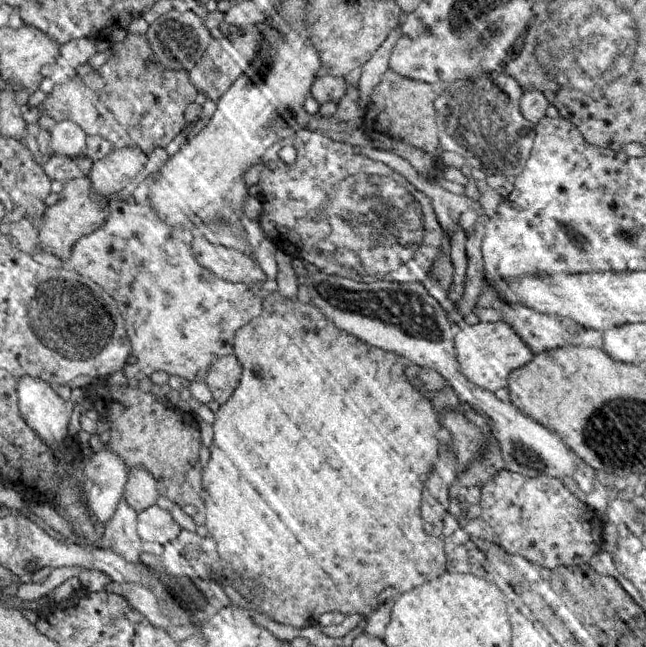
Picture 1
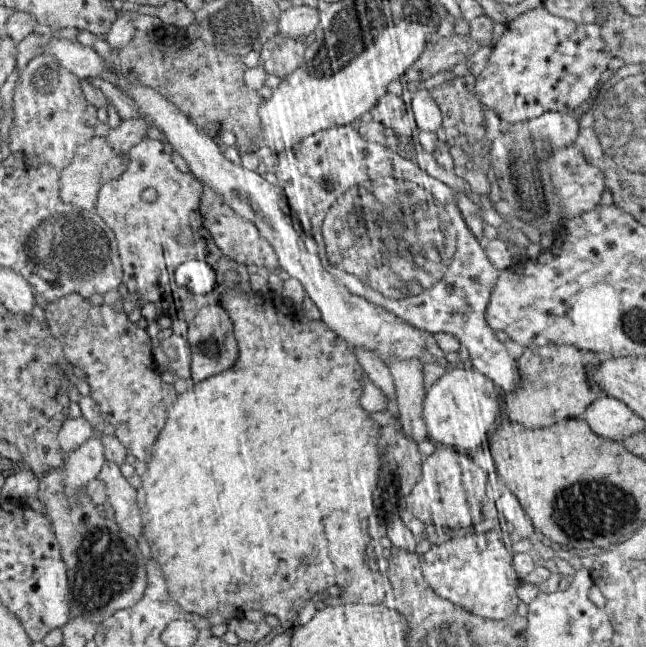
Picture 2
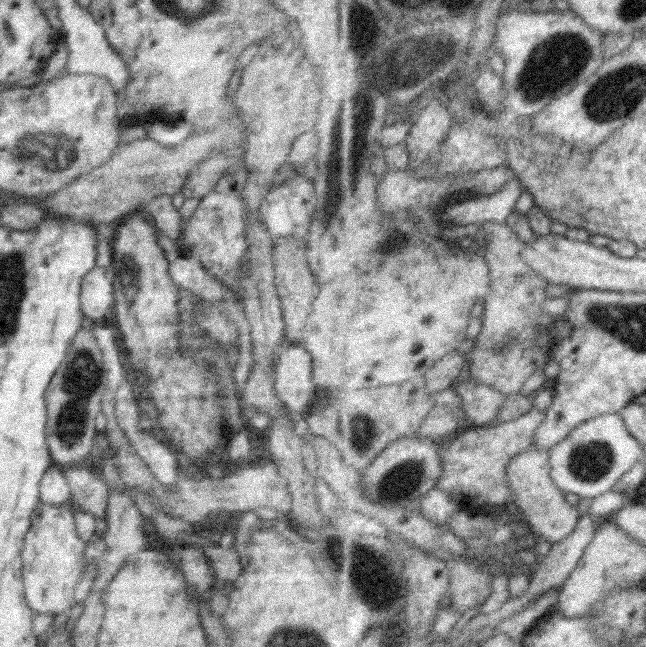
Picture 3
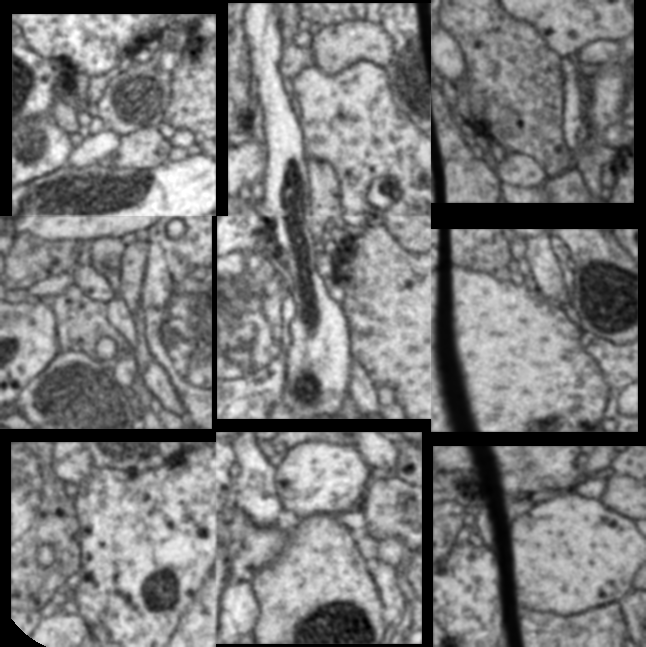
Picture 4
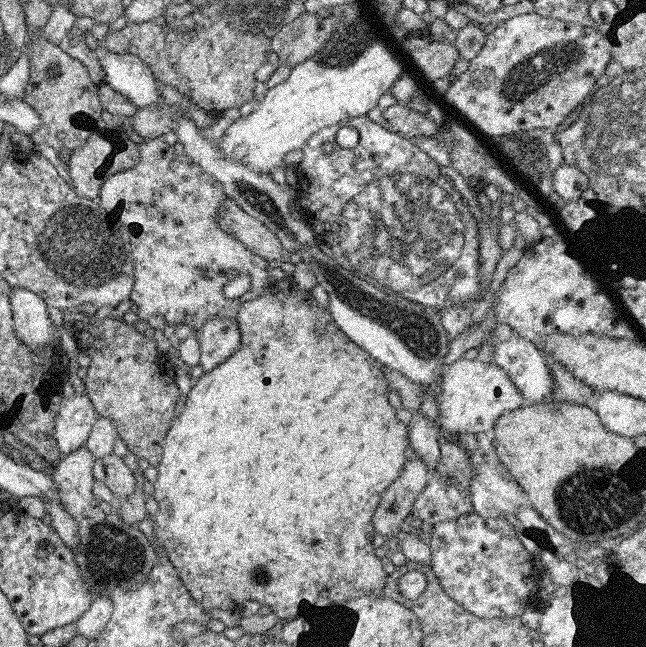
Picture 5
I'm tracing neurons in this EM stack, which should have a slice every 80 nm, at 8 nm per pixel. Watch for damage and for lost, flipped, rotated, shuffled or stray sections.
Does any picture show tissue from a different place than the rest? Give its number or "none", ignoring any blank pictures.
3

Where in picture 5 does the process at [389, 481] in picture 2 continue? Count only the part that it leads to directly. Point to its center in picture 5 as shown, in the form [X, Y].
[396, 504]

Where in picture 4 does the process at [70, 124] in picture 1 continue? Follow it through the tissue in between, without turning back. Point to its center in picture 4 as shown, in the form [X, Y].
[318, 362]

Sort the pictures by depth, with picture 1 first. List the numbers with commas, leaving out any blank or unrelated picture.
1, 5, 4, 2

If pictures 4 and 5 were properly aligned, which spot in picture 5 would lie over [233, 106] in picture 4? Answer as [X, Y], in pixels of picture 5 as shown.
[218, 99]

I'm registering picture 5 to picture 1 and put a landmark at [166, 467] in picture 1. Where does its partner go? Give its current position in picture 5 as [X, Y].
[138, 417]

